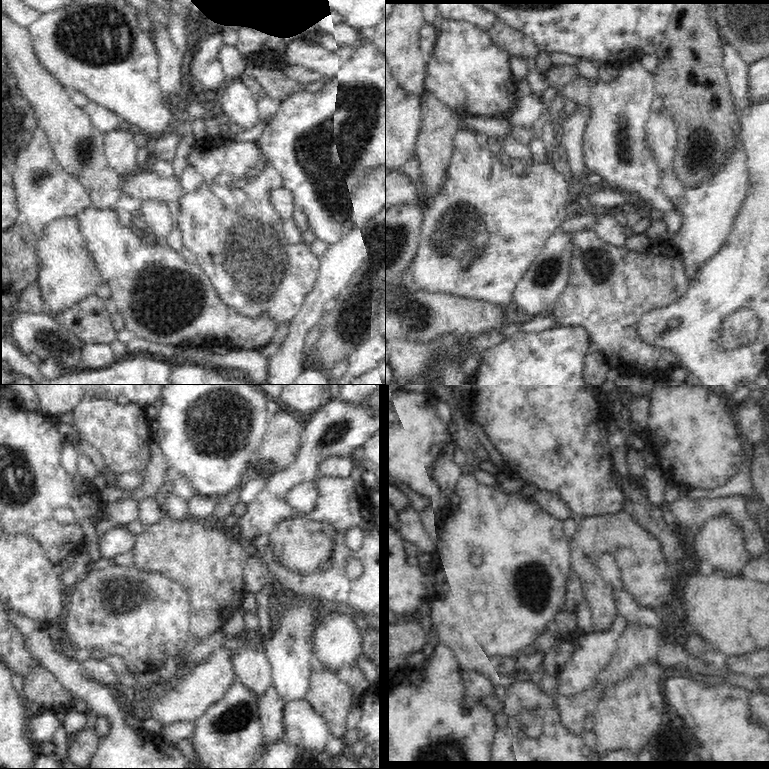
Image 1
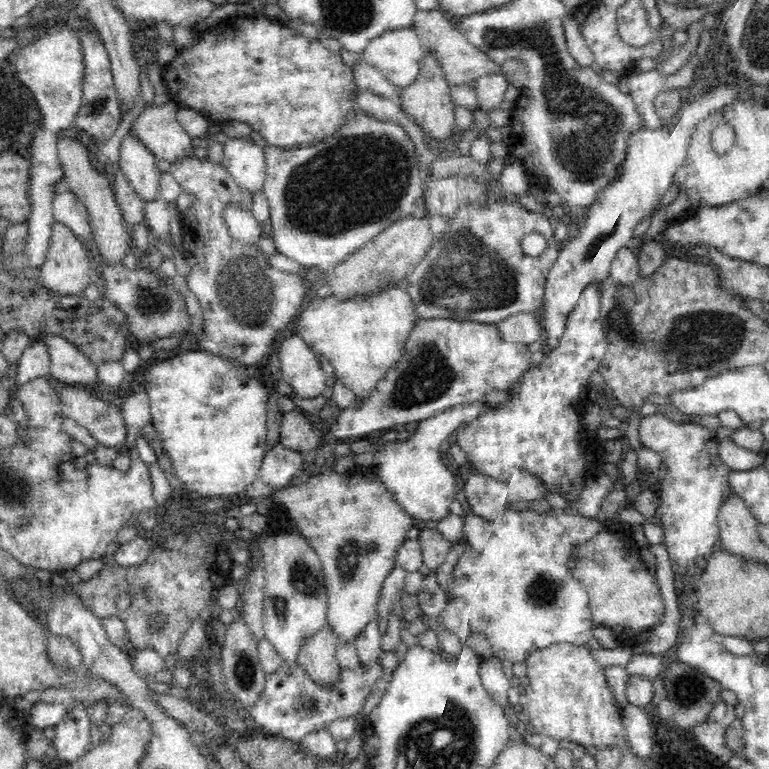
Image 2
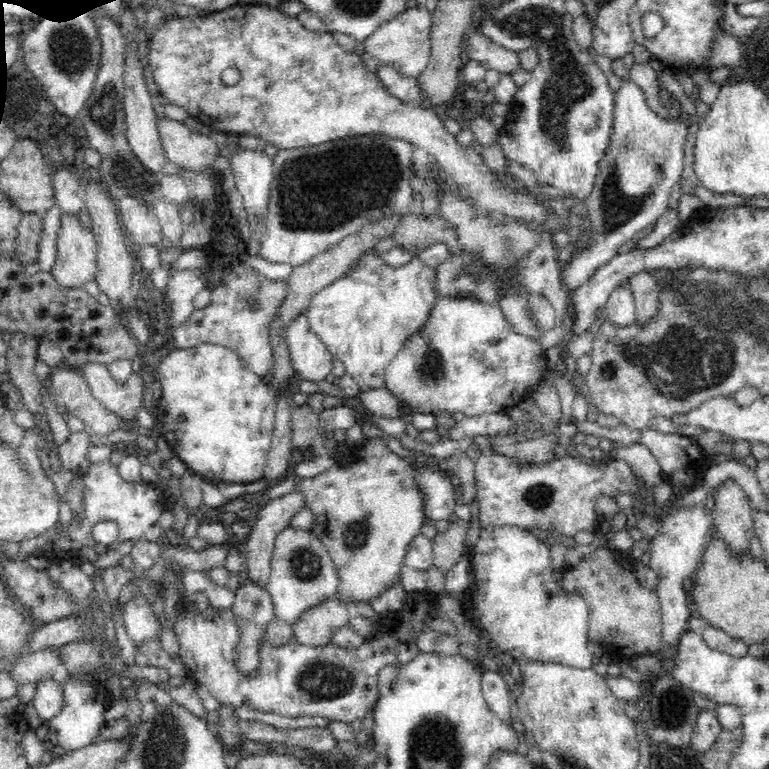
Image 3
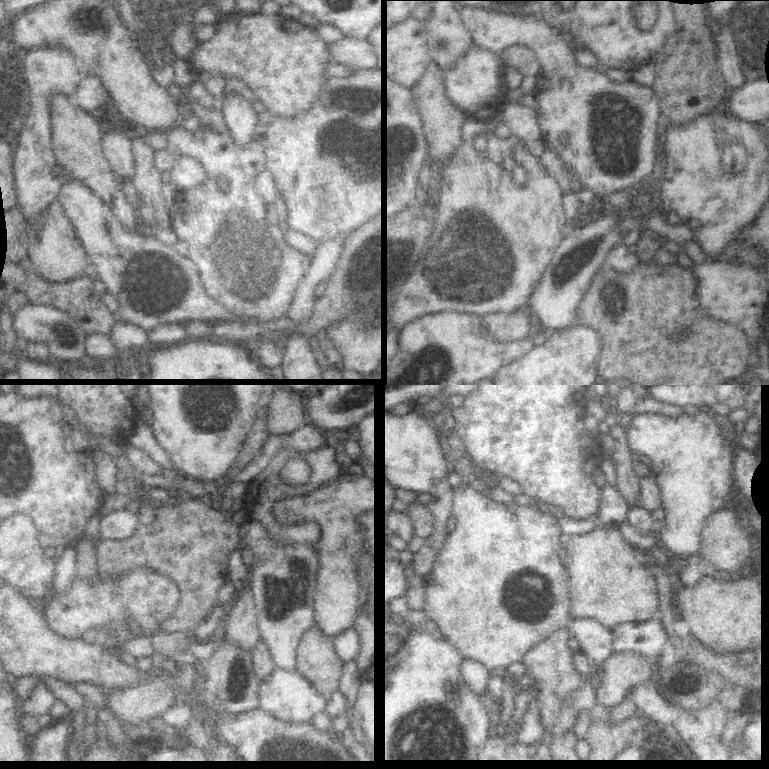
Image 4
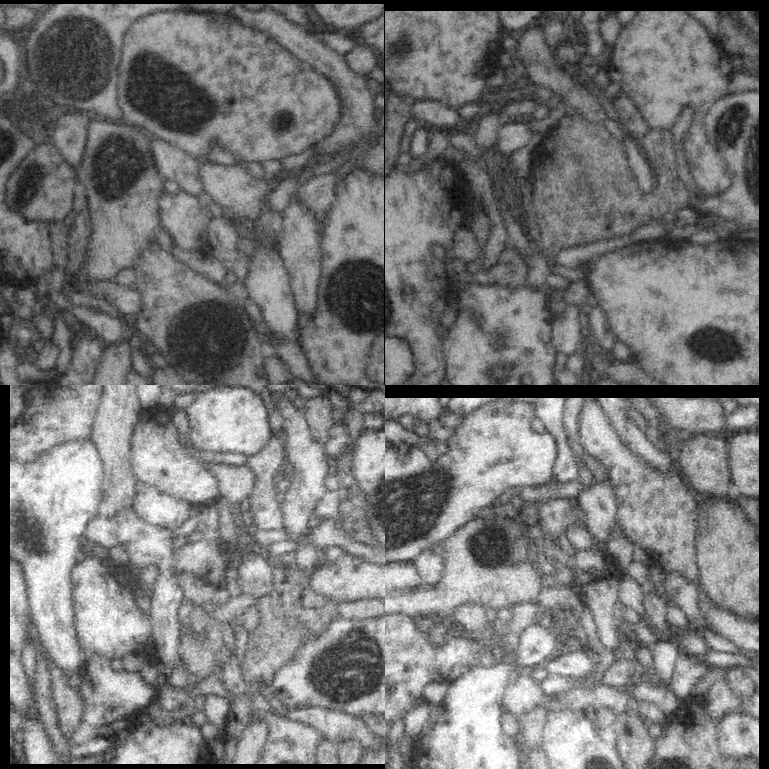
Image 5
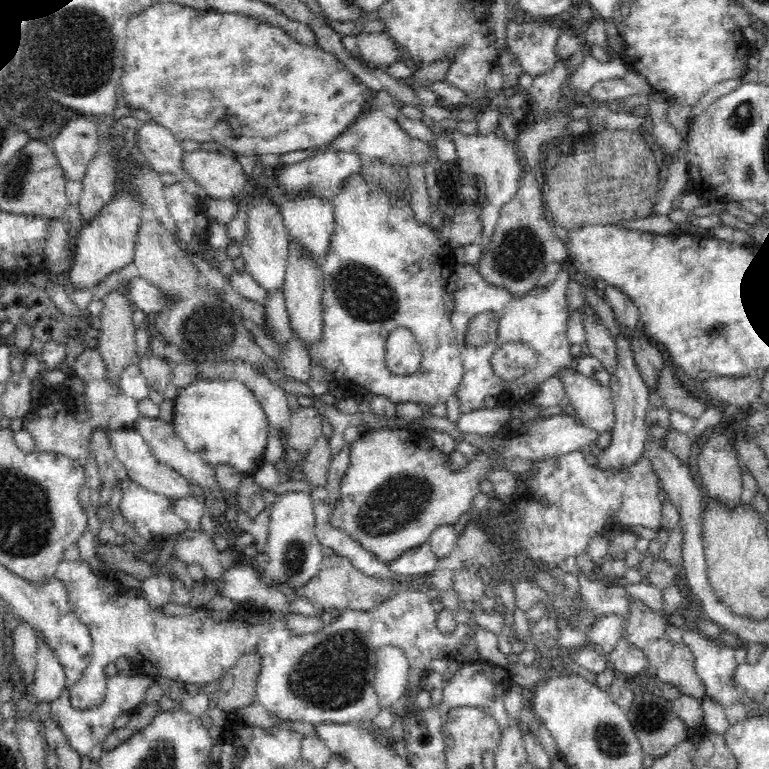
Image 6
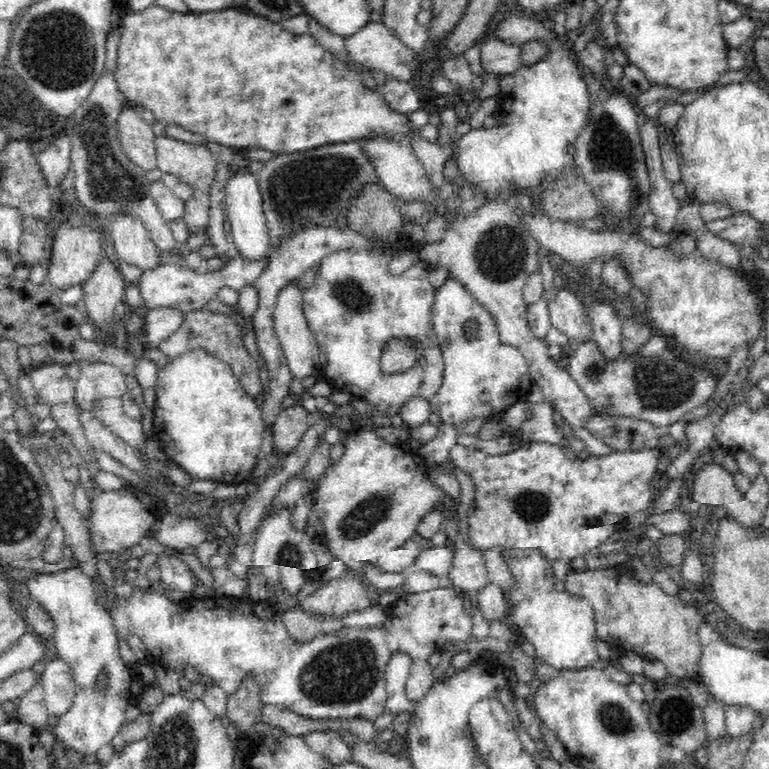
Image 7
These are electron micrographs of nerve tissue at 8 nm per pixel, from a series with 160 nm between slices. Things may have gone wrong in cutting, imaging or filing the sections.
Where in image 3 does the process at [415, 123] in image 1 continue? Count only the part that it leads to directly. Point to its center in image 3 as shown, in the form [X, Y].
[320, 194]

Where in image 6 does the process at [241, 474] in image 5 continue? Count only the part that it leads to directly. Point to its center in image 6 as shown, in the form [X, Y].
[159, 434]

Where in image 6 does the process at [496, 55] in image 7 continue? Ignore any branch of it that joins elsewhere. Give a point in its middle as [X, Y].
[535, 45]

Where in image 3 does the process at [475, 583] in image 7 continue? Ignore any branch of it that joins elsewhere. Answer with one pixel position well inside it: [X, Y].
[449, 545]

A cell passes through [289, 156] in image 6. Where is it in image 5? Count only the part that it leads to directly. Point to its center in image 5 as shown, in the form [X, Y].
[357, 123]

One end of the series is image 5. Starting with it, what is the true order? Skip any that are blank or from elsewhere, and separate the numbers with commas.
5, 6, 7, 3, 2, 4, 1

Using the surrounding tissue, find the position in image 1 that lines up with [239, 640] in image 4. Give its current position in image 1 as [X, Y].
[247, 662]

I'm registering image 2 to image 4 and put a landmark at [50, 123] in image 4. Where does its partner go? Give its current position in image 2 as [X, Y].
[50, 138]

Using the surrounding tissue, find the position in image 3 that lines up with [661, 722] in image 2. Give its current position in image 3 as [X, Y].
[657, 731]

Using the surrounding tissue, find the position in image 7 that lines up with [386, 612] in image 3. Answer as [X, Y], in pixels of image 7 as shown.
[399, 611]

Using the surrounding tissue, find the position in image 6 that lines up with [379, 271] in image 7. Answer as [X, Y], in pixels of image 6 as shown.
[392, 270]

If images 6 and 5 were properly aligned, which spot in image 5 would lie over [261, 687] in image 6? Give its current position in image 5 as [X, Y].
[270, 682]

